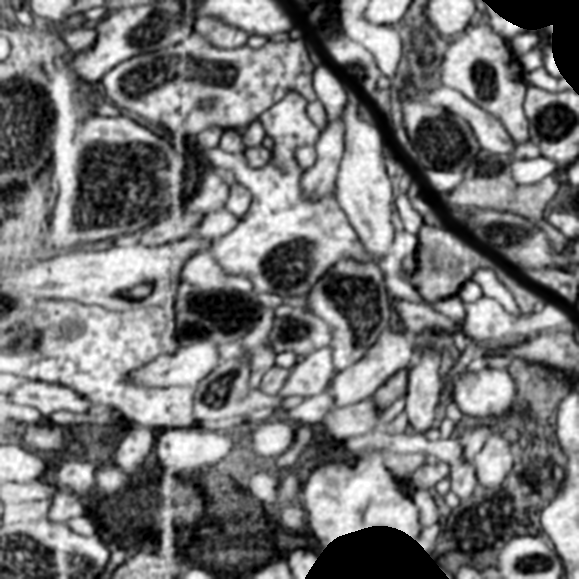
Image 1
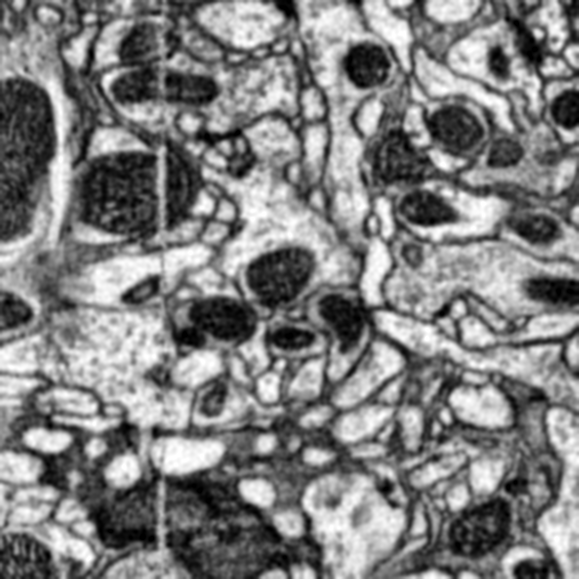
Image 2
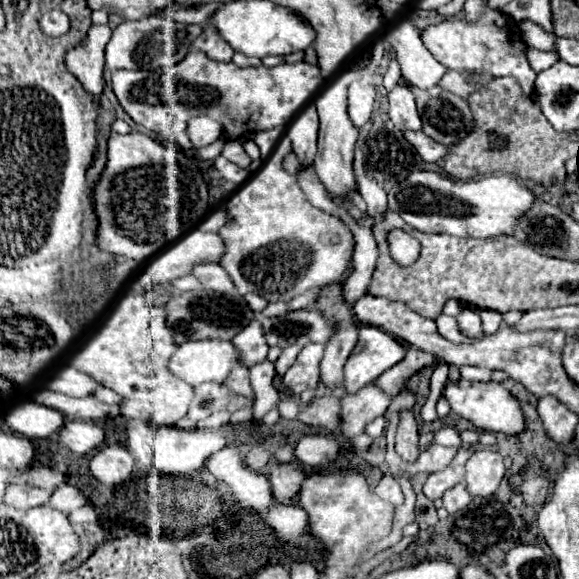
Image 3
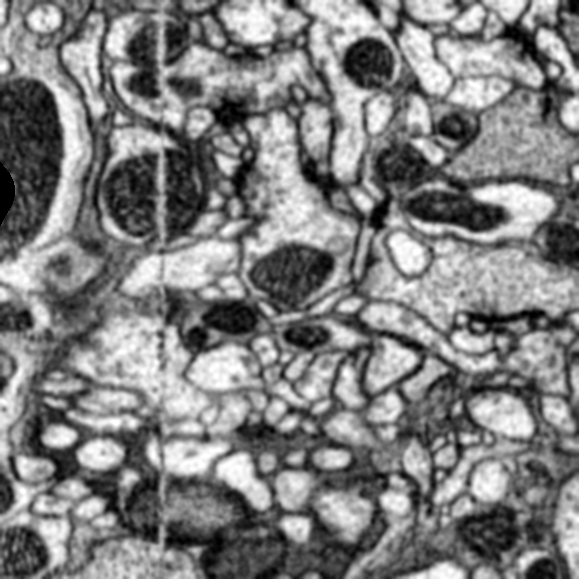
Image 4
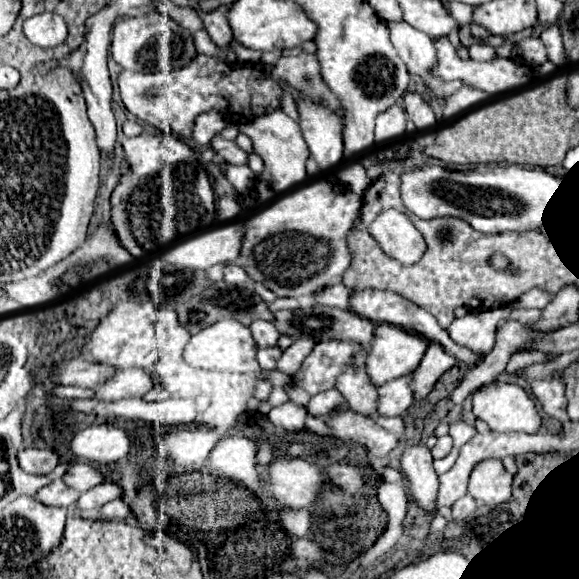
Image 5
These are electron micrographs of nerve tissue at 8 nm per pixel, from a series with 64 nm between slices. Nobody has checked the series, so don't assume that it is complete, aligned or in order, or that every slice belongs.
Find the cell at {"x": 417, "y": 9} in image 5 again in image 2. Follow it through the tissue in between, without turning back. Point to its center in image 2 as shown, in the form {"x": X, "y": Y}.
{"x": 455, "y": 4}

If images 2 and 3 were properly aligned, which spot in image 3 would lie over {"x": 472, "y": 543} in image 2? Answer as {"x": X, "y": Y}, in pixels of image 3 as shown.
{"x": 469, "y": 540}

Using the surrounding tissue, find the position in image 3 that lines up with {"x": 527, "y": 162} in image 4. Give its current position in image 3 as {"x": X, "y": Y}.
{"x": 518, "y": 154}

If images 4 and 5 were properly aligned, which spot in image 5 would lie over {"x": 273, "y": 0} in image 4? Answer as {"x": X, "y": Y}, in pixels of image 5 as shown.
{"x": 275, "y": 6}

